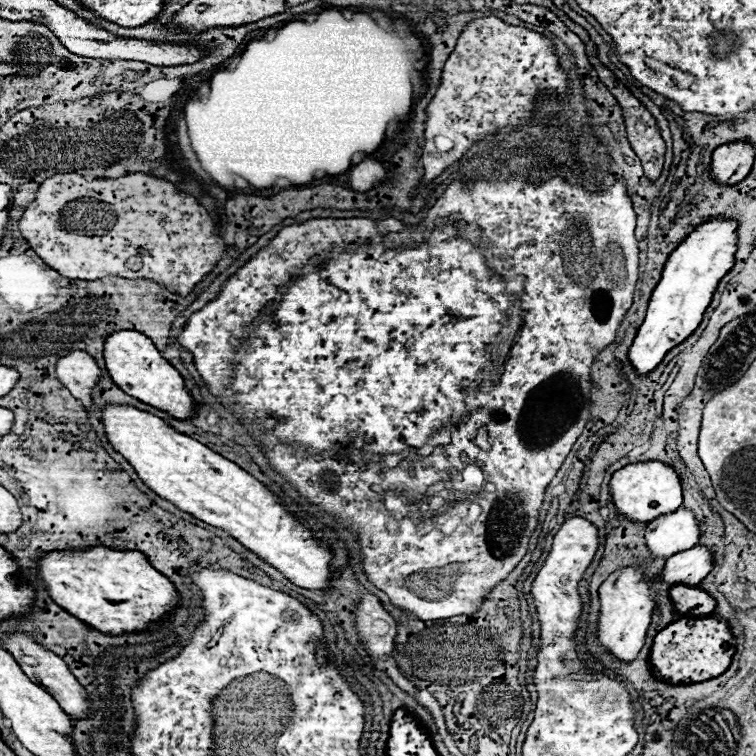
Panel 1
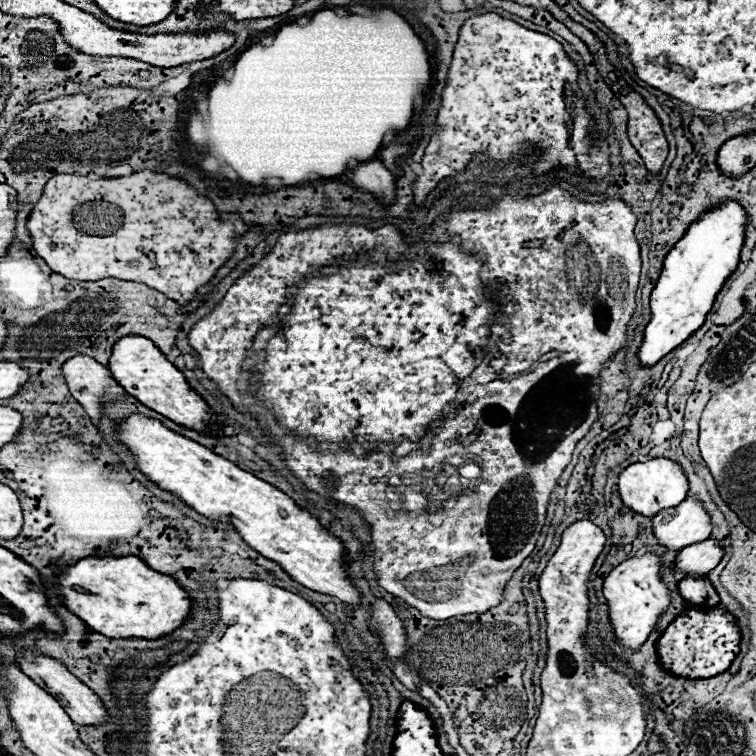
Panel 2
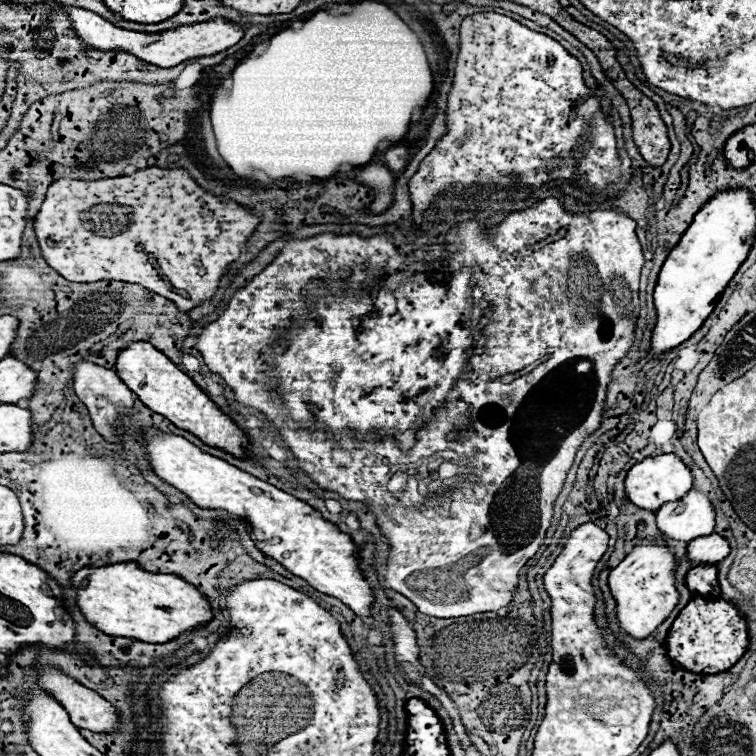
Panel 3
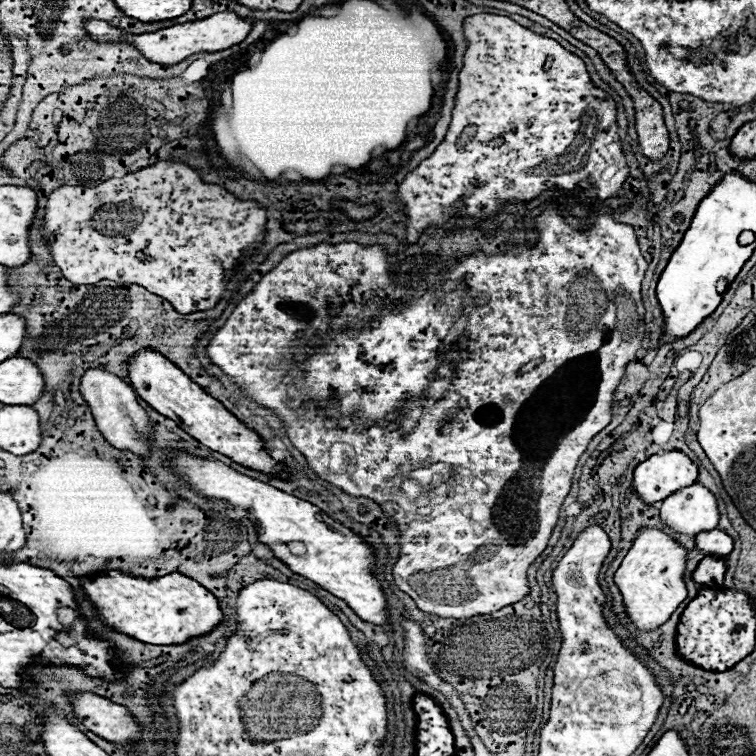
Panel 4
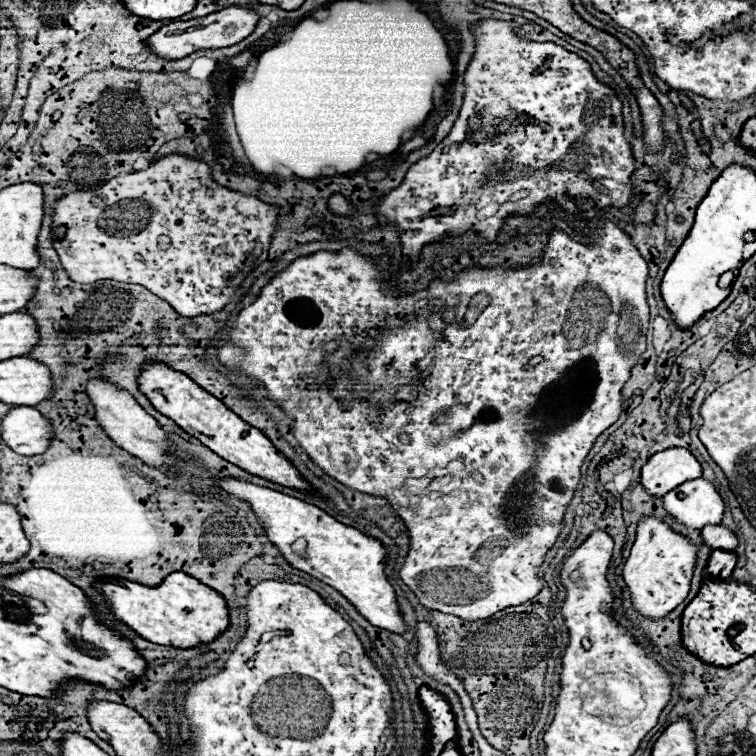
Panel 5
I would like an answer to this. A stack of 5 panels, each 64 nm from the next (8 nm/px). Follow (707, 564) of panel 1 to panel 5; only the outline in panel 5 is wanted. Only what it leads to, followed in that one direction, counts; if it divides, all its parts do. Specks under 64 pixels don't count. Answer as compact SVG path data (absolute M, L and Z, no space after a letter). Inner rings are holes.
M722 524L702 528L702 530L700 530L700 536L702 536L704 544L710 546L712 550L726 550L726 552L732 552L732 550L738 546L738 540L736 540L734 532L730 532L730 530L724 528Z

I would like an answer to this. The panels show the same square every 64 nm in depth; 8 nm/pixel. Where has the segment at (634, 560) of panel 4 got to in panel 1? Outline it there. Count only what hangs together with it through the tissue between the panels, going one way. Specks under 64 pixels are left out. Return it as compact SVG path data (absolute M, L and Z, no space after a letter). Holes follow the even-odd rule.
M626 568L614 572L602 586L600 586L600 612L598 612L598 634L596 642L606 652L622 662L630 662L638 656L646 630L650 624L650 616L654 610L654 580L646 582L640 568Z

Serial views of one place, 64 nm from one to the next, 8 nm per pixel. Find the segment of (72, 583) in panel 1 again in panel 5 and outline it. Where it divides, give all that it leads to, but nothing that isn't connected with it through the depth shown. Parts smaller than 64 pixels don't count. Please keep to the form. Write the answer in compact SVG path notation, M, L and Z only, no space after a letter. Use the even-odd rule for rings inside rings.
M184 572L168 574L158 586L144 586L124 578L112 578L112 582L102 582L94 588L106 600L116 620L124 622L140 638L152 644L192 648L204 642L212 642L228 628L226 600L216 590L204 586Z

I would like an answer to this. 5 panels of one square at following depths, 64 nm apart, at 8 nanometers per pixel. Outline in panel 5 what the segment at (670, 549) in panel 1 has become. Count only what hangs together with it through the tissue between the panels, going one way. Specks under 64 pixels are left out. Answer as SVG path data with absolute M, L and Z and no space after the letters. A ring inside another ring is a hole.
M696 478L694 482L684 482L682 486L670 490L664 498L664 510L682 526L702 530L710 524L720 524L724 502L714 486Z

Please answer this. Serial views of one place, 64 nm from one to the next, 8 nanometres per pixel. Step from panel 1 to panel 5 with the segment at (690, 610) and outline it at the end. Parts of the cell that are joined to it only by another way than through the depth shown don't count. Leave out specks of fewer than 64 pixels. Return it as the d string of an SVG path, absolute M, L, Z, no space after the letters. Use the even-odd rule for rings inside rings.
M714 550L706 562L704 574L708 580L726 580L732 574L732 568L736 566L734 552L726 554L722 550Z

